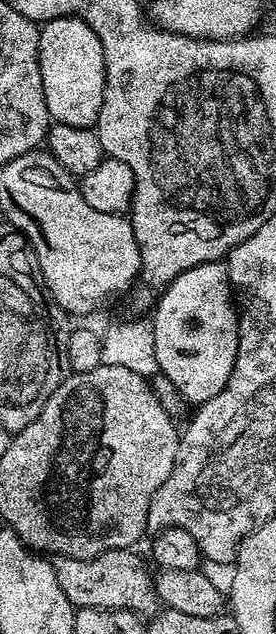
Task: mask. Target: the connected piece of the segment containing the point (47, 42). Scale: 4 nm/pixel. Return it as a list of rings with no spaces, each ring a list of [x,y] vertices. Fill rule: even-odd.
[[[67,17],[64,19],[54,19],[41,28],[38,37],[38,60],[40,61],[40,73],[42,74],[42,84],[44,85],[44,97],[46,98],[46,108],[50,110],[51,120],[77,127],[89,127],[97,120],[100,109],[102,108],[102,94],[106,88],[106,58],[102,52],[102,42],[96,37],[96,33],[88,24],[77,17]]]

